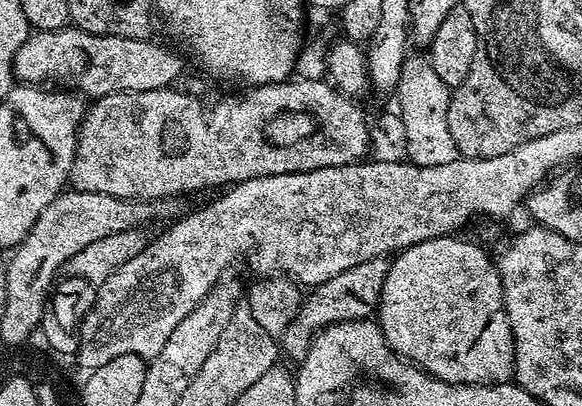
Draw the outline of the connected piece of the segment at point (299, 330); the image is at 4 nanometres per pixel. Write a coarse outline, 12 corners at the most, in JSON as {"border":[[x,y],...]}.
{"border":[[363,261],[314,287],[280,338],[295,362],[337,322],[374,313],[390,261]]}

